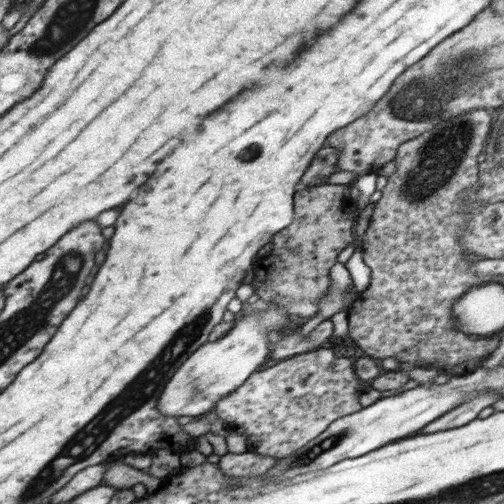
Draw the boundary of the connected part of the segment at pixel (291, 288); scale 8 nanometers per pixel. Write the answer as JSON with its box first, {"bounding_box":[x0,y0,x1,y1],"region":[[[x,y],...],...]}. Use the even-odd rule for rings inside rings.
{"bounding_box":[251,184,356,316],"region":[[[321,184],[301,188],[293,198],[294,219],[288,227],[273,235],[273,244],[266,255],[256,260],[251,273],[252,289],[263,302],[267,300],[283,312],[297,316],[313,316],[318,302],[327,292],[330,280],[328,270],[337,261],[337,254],[351,244],[350,228],[356,221],[356,203],[349,197],[351,184]],[[265,267],[273,270],[274,277],[265,279]]]}

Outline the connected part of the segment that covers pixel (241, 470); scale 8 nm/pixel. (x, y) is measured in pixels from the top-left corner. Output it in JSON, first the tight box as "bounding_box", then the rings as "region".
{"bounding_box":[217,451,277,477],"region":[[[245,451],[242,454],[220,453],[217,463],[219,471],[225,476],[240,477],[243,475],[263,474],[277,462],[277,458]]]}

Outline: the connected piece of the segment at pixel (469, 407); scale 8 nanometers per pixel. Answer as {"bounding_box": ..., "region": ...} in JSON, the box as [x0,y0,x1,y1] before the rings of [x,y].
{"bounding_box":[415,391,500,434],"region":[[[481,391],[479,395],[452,408],[451,411],[441,415],[439,419],[432,420],[432,423],[421,428],[421,432],[415,434],[431,434],[437,430],[449,430],[449,428],[459,428],[467,422],[471,422],[480,410],[491,406],[500,396],[495,391]]]}

